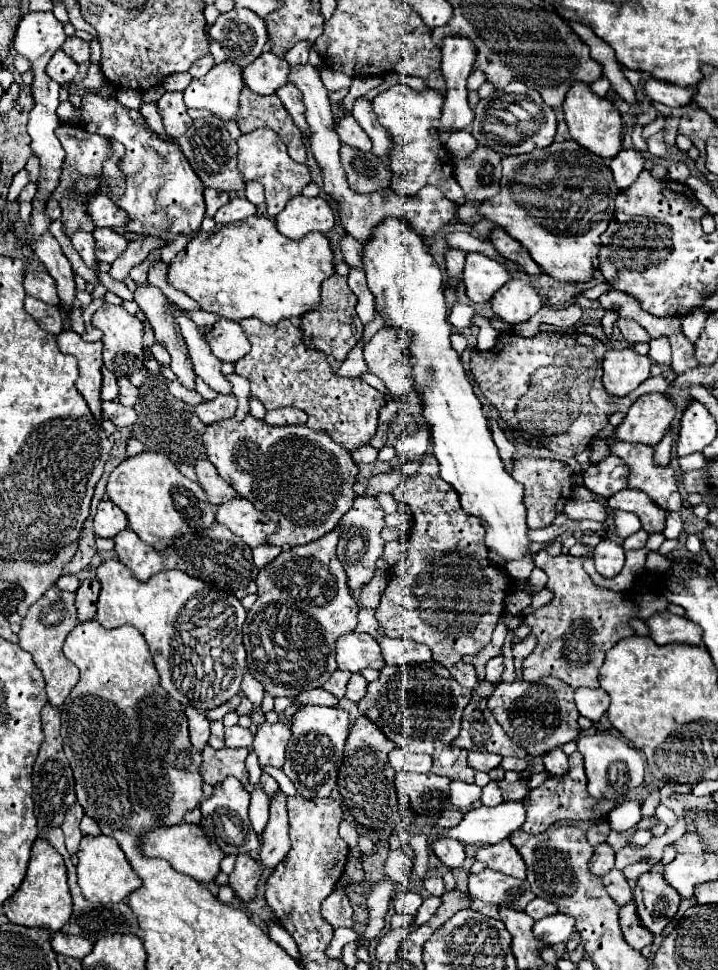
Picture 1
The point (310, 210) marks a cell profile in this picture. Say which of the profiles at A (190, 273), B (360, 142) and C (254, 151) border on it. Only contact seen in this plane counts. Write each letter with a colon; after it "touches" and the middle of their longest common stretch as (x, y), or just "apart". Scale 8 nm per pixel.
A: touches (293, 238)
B: apart
C: touches (286, 203)

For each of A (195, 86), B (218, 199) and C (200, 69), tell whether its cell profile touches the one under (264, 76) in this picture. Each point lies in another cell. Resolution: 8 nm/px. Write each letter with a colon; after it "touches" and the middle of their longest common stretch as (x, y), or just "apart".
A: touches (241, 78)
B: apart
C: apart

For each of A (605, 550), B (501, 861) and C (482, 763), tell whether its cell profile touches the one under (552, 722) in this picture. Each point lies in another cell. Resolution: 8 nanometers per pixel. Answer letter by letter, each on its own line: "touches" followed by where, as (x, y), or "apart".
A: apart
B: apart
C: apart

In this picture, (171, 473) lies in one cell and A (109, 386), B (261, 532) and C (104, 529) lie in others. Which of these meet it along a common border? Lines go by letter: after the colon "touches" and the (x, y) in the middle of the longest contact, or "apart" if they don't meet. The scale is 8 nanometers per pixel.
A: apart
B: touches (215, 514)
C: touches (120, 510)

